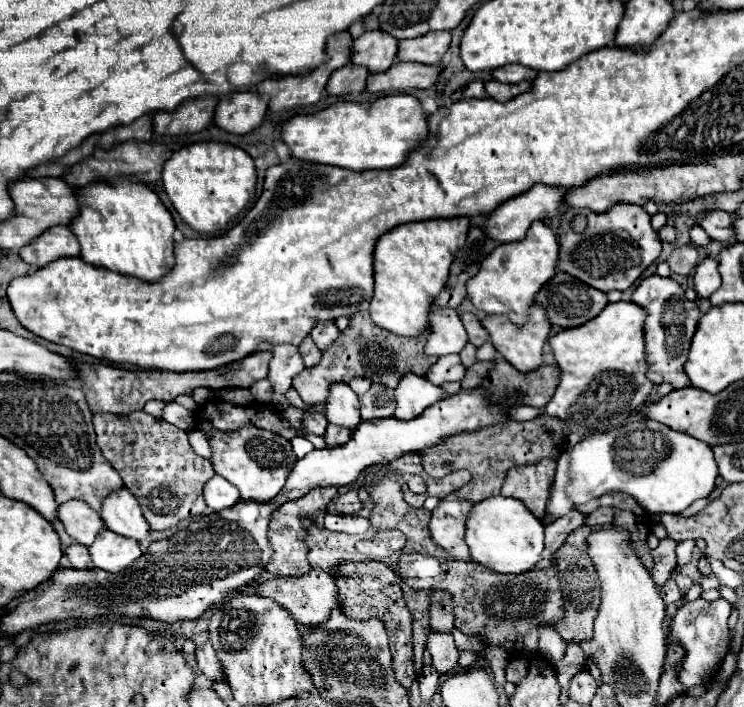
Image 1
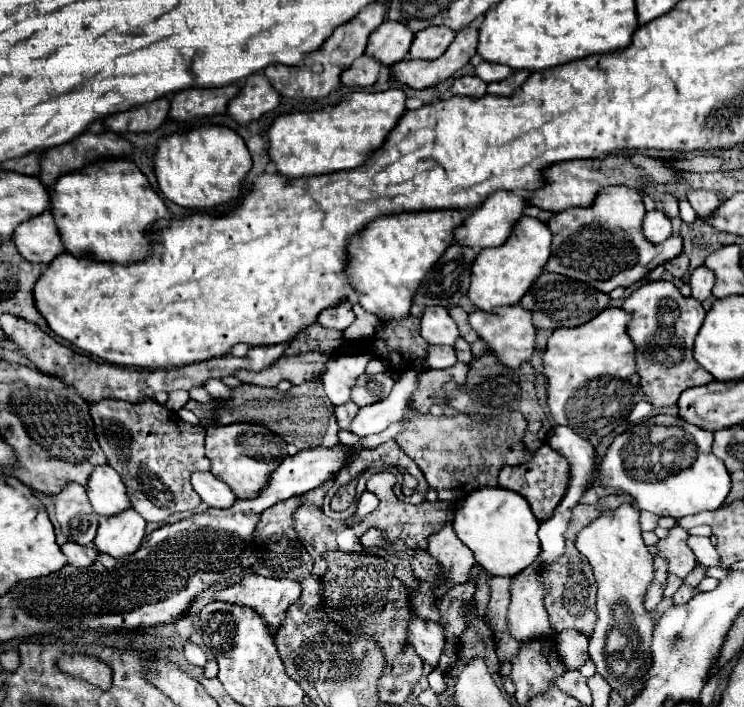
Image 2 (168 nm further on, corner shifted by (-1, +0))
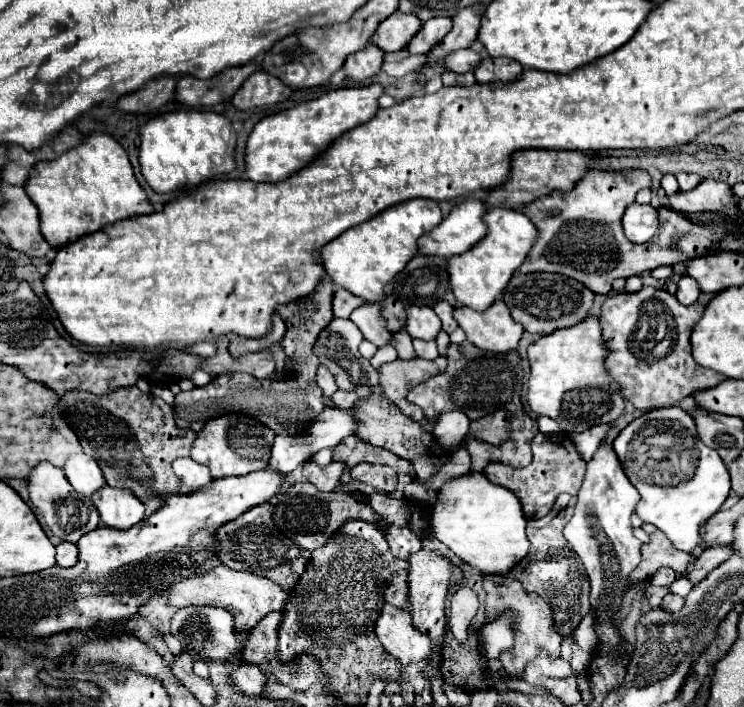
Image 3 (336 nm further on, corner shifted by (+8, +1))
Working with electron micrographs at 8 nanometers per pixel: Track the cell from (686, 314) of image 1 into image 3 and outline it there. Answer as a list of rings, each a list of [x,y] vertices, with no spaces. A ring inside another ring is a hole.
[[[643,287],[637,293],[619,293],[603,303],[599,321],[603,343],[609,349],[605,367],[609,377],[621,383],[623,397],[631,401],[633,407],[643,411],[669,407],[727,379],[717,371],[697,365],[691,355],[691,331],[703,317],[703,311],[703,303],[685,307],[665,289],[655,287]]]

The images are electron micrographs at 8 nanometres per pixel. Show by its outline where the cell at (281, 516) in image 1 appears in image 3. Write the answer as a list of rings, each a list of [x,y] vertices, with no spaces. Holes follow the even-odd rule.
[[[261,503],[257,507],[251,507],[237,519],[221,525],[215,533],[215,541],[219,545],[219,561],[235,571],[249,571],[271,579],[283,591],[291,593],[297,583],[297,575],[291,571],[291,561],[299,557],[299,549],[291,539],[283,537],[281,533],[273,533],[273,509],[275,507],[271,503]]]

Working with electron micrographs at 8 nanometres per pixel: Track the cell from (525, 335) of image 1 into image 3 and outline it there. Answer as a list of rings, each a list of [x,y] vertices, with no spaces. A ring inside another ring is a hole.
[[[495,301],[485,311],[475,311],[471,307],[457,307],[453,311],[453,317],[465,331],[467,341],[485,351],[493,353],[513,351],[517,349],[519,339],[523,335],[523,327],[519,323],[513,323],[509,309],[501,301]]]

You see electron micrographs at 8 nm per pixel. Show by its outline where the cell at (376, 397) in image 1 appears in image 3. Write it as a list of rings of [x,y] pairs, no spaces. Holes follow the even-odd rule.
[[[335,317],[317,337],[315,345],[313,345],[313,355],[319,357],[319,361],[333,373],[335,383],[339,389],[343,391],[357,391],[359,397],[369,397],[371,395],[371,387],[377,385],[377,371],[371,367],[371,363],[367,359],[361,357],[359,353],[359,343],[363,341],[361,331],[357,329],[357,325],[349,319],[339,319]]]

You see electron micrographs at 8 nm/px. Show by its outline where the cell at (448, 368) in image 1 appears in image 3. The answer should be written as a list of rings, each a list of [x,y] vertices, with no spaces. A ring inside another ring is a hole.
[[[413,339],[413,345],[415,345],[415,351],[419,357],[423,359],[435,359],[439,357],[439,351],[437,351],[437,345],[435,341],[423,341],[423,339]]]

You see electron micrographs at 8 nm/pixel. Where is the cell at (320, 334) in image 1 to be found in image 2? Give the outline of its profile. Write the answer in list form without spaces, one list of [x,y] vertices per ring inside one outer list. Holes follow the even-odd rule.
[[[342,302],[338,304],[338,308],[326,308],[326,312],[320,312],[318,316],[318,324],[332,330],[344,330],[352,322],[354,322],[354,312],[350,302]]]

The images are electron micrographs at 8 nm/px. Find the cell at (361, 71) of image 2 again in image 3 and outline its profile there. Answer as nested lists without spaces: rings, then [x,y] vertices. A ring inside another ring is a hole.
[[[369,43],[365,49],[349,55],[343,69],[345,69],[349,79],[361,83],[361,81],[365,81],[365,79],[369,79],[369,77],[373,77],[373,75],[377,75],[381,71],[383,55],[385,53],[379,47]]]

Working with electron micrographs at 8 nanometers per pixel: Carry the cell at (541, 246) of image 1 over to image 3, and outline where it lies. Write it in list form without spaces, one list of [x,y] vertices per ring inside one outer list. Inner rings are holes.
[[[489,209],[487,215],[483,215],[483,221],[487,225],[487,233],[477,243],[477,247],[471,247],[469,251],[449,259],[449,283],[453,295],[461,305],[477,311],[483,311],[501,297],[505,283],[509,283],[515,269],[523,263],[525,255],[533,247],[533,239],[537,233],[533,223],[525,219],[521,211],[513,209]]]

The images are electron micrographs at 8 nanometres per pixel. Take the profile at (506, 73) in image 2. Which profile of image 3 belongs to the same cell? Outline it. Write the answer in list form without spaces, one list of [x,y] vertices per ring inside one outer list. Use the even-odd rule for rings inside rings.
[[[461,49],[461,51],[453,51],[453,55],[447,55],[443,65],[445,65],[445,69],[455,71],[455,73],[467,73],[467,71],[473,71],[479,61],[481,61],[481,57],[475,51]]]

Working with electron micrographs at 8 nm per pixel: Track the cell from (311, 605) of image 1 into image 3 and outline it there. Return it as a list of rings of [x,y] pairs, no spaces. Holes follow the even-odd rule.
[[[217,565],[211,571],[199,573],[191,571],[185,577],[179,577],[179,581],[171,587],[167,595],[167,603],[173,607],[189,607],[189,605],[213,605],[213,607],[223,607],[233,613],[235,617],[235,631],[251,631],[267,613],[271,611],[281,611],[287,593],[281,591],[281,587],[273,585],[269,579],[257,577],[253,573],[243,573],[243,571],[233,571],[225,565]]]

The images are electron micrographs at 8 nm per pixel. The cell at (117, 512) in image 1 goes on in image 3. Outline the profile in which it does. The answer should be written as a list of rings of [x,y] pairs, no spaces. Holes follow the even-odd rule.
[[[85,453],[69,455],[63,471],[79,495],[91,495],[93,491],[97,491],[97,487],[105,485],[105,479],[97,461]]]

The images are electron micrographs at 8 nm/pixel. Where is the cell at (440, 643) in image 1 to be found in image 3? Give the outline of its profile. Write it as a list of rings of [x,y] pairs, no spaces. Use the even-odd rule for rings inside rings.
[[[387,605],[381,609],[379,619],[375,621],[375,635],[385,647],[385,651],[401,665],[419,663],[429,655],[429,637],[421,635],[409,623],[409,611]]]

